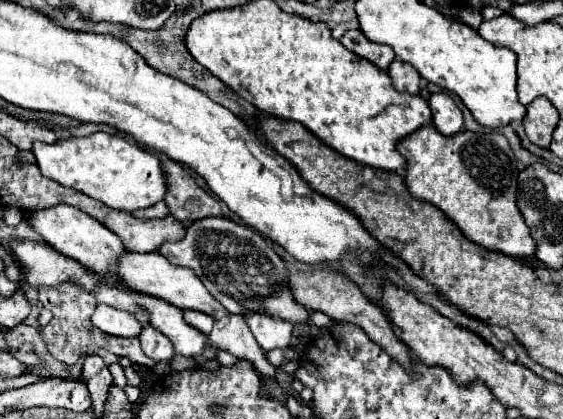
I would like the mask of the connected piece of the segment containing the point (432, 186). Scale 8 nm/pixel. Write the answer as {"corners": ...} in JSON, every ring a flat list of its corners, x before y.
{"corners":[[424,125,416,131,416,135,408,135,396,143,398,153,406,159,406,187,412,195,434,203,440,207,458,227,460,231,474,241,480,247,486,247,490,251,500,251,510,257,522,259,532,257,536,243,528,233,528,227,516,207,516,157,508,145,508,139,502,133,490,131,490,133,472,133,472,131,460,131,454,137,444,137,436,131,432,125]]}

